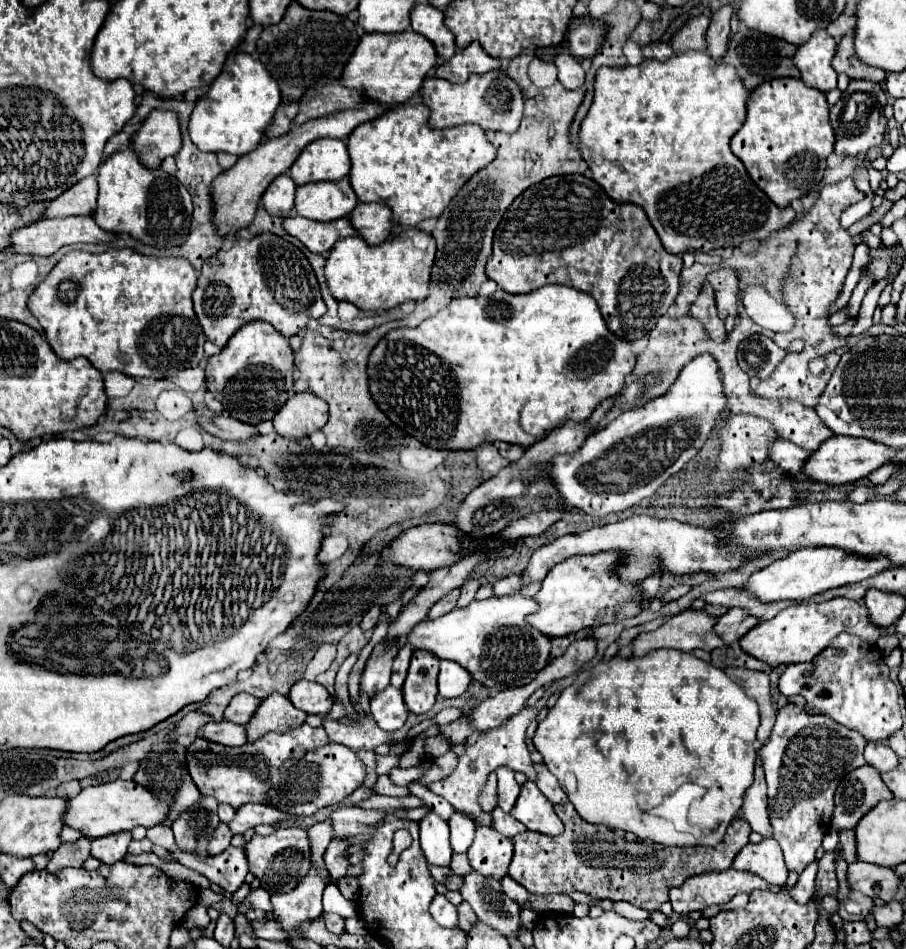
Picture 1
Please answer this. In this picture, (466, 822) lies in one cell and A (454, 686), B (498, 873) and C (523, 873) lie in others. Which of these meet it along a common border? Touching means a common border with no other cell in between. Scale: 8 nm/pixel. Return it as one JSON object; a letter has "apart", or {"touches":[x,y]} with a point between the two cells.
{"A":"apart","B":{"touches":[472,839]},"C":"apart"}

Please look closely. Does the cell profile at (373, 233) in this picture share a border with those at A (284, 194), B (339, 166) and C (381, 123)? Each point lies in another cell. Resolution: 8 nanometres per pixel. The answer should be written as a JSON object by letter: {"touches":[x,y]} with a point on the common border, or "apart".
{"A":"apart","B":"apart","C":{"touches":[381,203]}}

